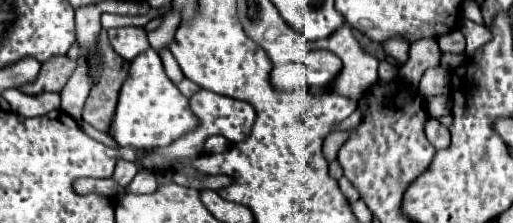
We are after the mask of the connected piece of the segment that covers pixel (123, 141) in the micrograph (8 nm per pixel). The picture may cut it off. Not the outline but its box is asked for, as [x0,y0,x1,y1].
[109,47,197,147]

